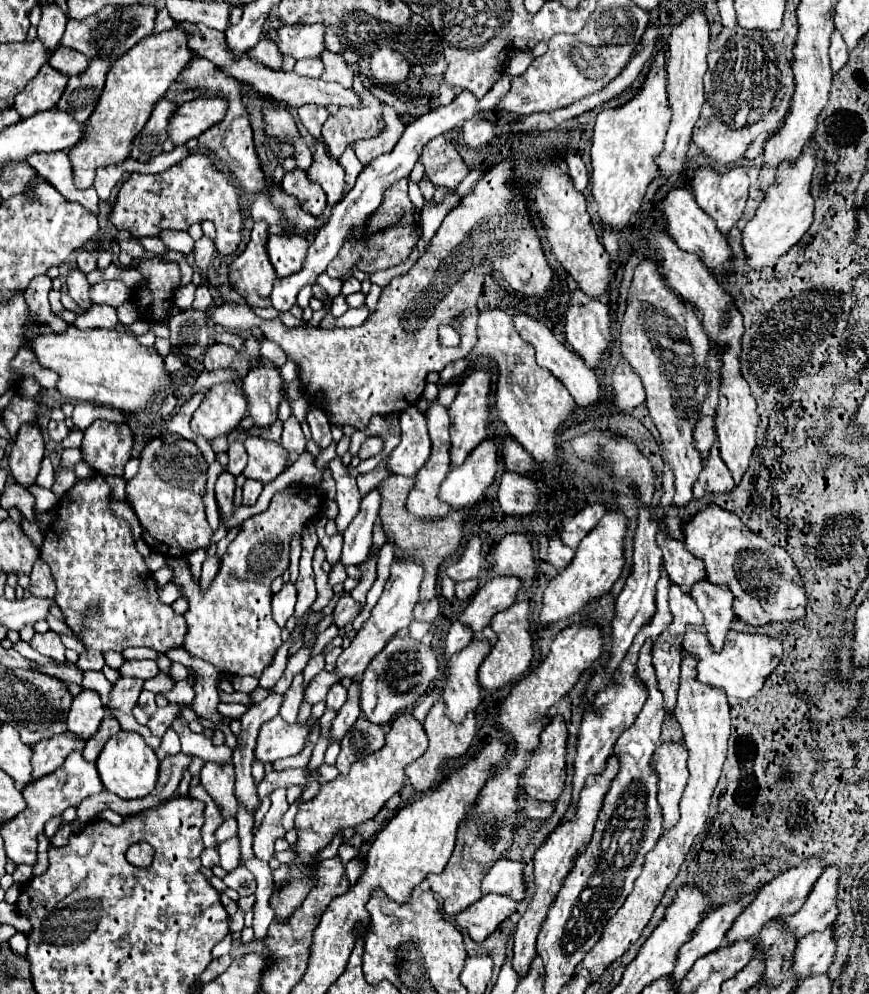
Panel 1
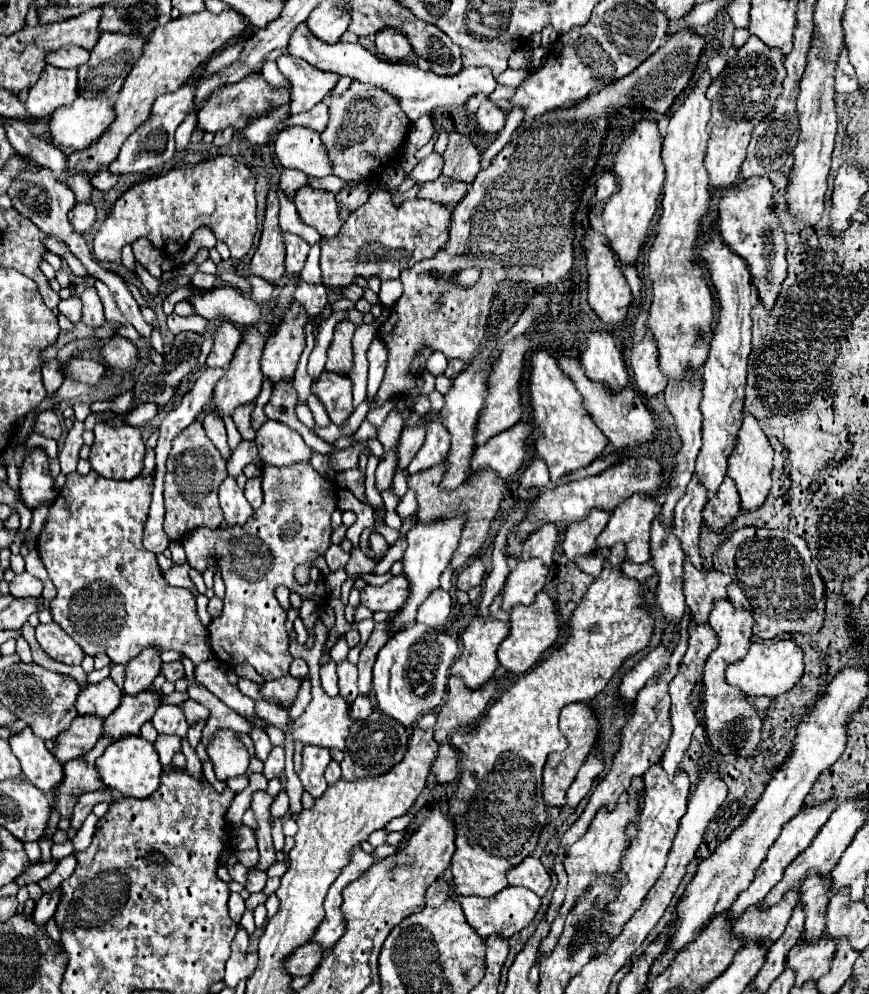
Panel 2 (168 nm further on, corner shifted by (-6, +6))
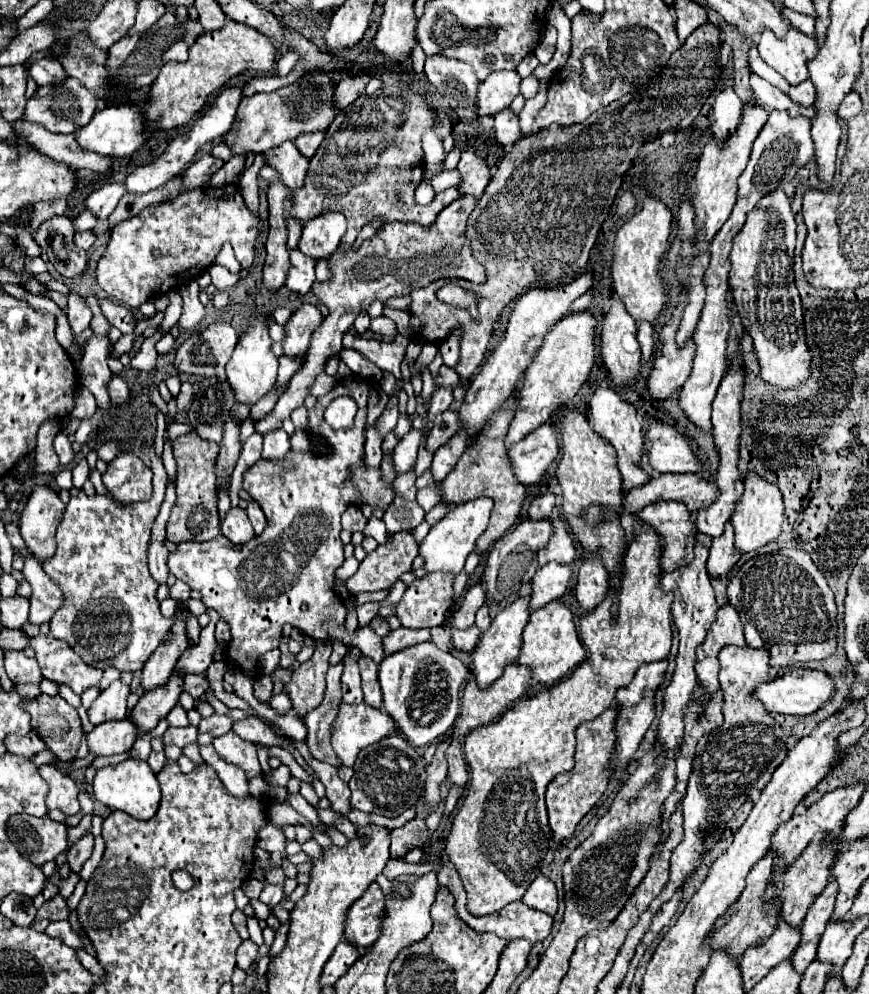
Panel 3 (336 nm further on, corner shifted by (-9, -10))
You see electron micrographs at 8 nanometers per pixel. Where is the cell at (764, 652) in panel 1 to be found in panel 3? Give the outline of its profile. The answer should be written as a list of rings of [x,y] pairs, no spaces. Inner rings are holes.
[[[792,668],[788,674],[784,676],[776,676],[768,682],[762,682],[756,686],[756,690],[752,692],[752,698],[762,702],[764,708],[774,714],[792,714],[792,716],[806,716],[816,712],[834,692],[834,684],[832,680],[818,670],[808,670],[808,668]]]

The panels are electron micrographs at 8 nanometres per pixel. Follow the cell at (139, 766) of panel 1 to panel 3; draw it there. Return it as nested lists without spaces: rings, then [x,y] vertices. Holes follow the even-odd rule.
[[[124,760],[116,766],[100,768],[94,776],[92,786],[94,786],[94,798],[98,802],[106,804],[110,810],[124,810],[138,820],[150,820],[156,814],[162,798],[156,774],[148,766],[148,762],[142,760]]]

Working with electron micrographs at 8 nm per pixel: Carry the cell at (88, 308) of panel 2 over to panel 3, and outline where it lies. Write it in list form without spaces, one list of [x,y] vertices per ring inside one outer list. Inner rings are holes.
[[[92,334],[84,344],[84,356],[80,362],[82,384],[94,394],[98,406],[102,408],[112,406],[108,392],[106,392],[106,382],[112,376],[108,368],[108,352],[110,352],[108,348],[110,348],[110,340],[106,334],[104,336]]]

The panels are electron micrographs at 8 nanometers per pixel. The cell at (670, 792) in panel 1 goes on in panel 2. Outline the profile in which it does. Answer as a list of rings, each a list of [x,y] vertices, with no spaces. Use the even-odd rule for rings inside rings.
[[[655,764],[643,774],[643,782],[645,782],[645,796],[643,796],[645,802],[643,802],[643,810],[639,816],[639,830],[633,836],[631,848],[625,852],[625,858],[621,864],[621,870],[625,872],[627,882],[623,886],[619,886],[617,898],[613,902],[609,902],[607,908],[603,908],[605,916],[601,922],[601,934],[597,934],[597,938],[595,938],[595,954],[593,956],[607,952],[611,940],[615,936],[619,936],[619,932],[623,930],[623,924],[635,914],[635,910],[643,904],[647,892],[655,886],[659,874],[665,868],[667,852],[671,850],[671,842],[677,832],[677,824],[687,810],[689,776],[683,770],[677,770],[675,780],[669,782],[661,764]]]

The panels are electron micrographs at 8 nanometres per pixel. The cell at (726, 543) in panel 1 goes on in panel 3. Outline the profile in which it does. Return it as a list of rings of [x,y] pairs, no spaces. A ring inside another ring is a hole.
[[[782,548],[746,560],[730,578],[728,602],[738,608],[744,636],[752,648],[768,648],[770,666],[824,660],[836,652],[836,604],[826,578],[802,548]]]

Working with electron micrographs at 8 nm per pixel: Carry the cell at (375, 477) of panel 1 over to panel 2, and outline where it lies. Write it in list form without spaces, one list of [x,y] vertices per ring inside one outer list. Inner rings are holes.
[[[417,426],[417,428],[407,428],[401,432],[401,440],[399,440],[399,466],[397,468],[407,468],[407,464],[415,458],[415,452],[423,446],[423,436],[425,436],[425,428]]]

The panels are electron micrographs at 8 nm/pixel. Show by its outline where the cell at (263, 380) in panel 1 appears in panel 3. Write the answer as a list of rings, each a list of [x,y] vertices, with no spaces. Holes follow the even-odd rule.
[[[302,304],[286,322],[286,336],[282,348],[286,356],[304,356],[306,344],[310,344],[310,334],[322,322],[322,314],[314,304]]]

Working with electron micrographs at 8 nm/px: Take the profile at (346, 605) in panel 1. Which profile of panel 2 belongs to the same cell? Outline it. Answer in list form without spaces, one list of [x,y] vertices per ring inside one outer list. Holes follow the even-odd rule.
[[[403,574],[393,576],[383,586],[365,586],[361,590],[361,604],[373,612],[399,612],[403,602],[407,602],[407,578]]]

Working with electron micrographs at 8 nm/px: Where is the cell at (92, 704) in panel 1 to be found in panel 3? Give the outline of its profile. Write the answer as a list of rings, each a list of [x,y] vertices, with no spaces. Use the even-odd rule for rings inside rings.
[[[116,680],[106,690],[102,690],[100,696],[94,700],[94,704],[88,710],[88,720],[92,724],[102,724],[108,720],[128,718],[128,706],[126,706],[128,694],[130,694],[130,686]]]

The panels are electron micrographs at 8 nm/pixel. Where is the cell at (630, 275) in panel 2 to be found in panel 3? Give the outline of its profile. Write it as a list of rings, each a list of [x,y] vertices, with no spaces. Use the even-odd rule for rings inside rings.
[[[638,322],[638,342],[642,346],[642,358],[644,360],[650,360],[652,356],[652,350],[654,350],[654,338],[652,338],[654,330],[652,330],[652,324],[650,322]]]

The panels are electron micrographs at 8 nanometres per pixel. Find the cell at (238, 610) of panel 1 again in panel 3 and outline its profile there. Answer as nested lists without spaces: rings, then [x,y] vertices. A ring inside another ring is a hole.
[[[348,376],[338,380],[338,384],[324,396],[318,398],[316,408],[308,412],[310,416],[310,432],[312,436],[320,436],[328,450],[322,452],[290,452],[282,464],[270,464],[266,460],[258,460],[254,468],[248,468],[244,474],[244,490],[262,506],[266,514],[266,528],[260,536],[252,538],[246,544],[232,544],[224,536],[216,536],[214,540],[206,542],[186,541],[178,546],[176,552],[168,556],[168,568],[170,574],[174,574],[178,580],[186,582],[192,590],[198,590],[202,595],[201,601],[205,606],[214,608],[230,626],[232,638],[226,644],[226,664],[234,670],[242,670],[252,678],[260,676],[258,660],[268,650],[278,648],[278,640],[282,634],[284,624],[292,624],[300,630],[304,630],[306,636],[314,640],[342,640],[348,646],[358,646],[362,654],[370,656],[376,664],[382,662],[382,638],[374,634],[374,630],[358,628],[354,634],[348,634],[344,628],[346,608],[342,600],[334,594],[332,582],[334,582],[334,570],[344,562],[342,542],[340,542],[340,516],[346,510],[348,504],[370,504],[386,508],[394,492],[380,480],[378,468],[364,468],[362,456],[364,456],[364,422],[366,422],[366,400],[368,400],[368,382],[358,376]],[[338,396],[350,396],[358,404],[358,412],[354,418],[354,426],[346,430],[334,430],[324,420],[326,406],[338,398]],[[328,452],[328,454],[326,454]],[[302,604],[308,608],[302,610]]]

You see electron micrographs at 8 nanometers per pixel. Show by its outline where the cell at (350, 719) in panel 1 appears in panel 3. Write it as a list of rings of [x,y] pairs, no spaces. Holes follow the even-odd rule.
[[[406,628],[392,630],[388,636],[382,638],[384,656],[388,656],[388,654],[392,654],[396,650],[408,648],[412,644],[418,644],[418,642],[426,642],[426,640],[430,640],[430,632],[428,630],[406,630]]]

